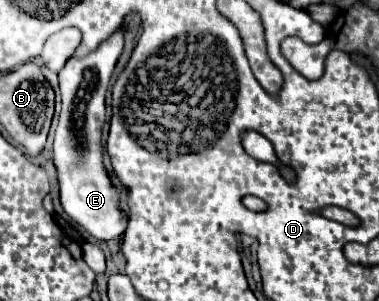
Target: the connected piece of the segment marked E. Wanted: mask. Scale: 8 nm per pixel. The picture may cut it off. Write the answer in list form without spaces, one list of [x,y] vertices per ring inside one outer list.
[[[118,27],[108,39],[102,41],[92,53],[84,57],[72,57],[58,73],[62,111],[54,135],[54,165],[60,183],[60,201],[64,211],[82,225],[94,239],[110,241],[126,231],[128,217],[118,207],[116,187],[110,183],[102,165],[102,125],[106,115],[106,87],[114,65],[124,47],[124,27]]]

